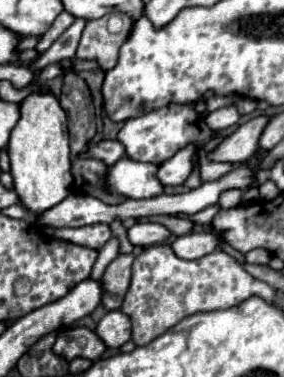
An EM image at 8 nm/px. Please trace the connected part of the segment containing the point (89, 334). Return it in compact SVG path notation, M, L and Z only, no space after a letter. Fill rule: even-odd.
M69 327L57 333L53 353L71 361L75 357L85 357L85 359L99 359L105 351L103 341L87 327Z

